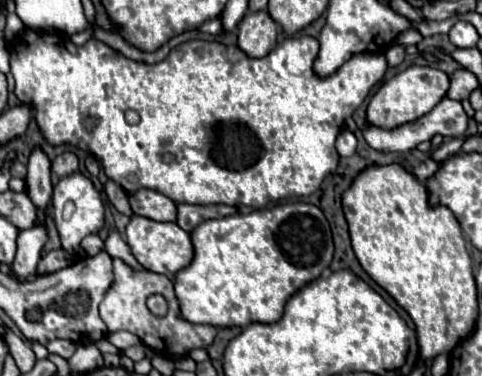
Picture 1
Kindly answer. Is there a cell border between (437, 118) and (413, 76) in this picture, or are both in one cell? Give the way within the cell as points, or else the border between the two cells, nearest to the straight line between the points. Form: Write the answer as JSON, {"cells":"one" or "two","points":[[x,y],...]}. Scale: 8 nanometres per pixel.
{"cells":"two","points":[[367,124],[377,125],[384,129],[394,129],[398,125],[411,123],[429,113],[446,96]]}

